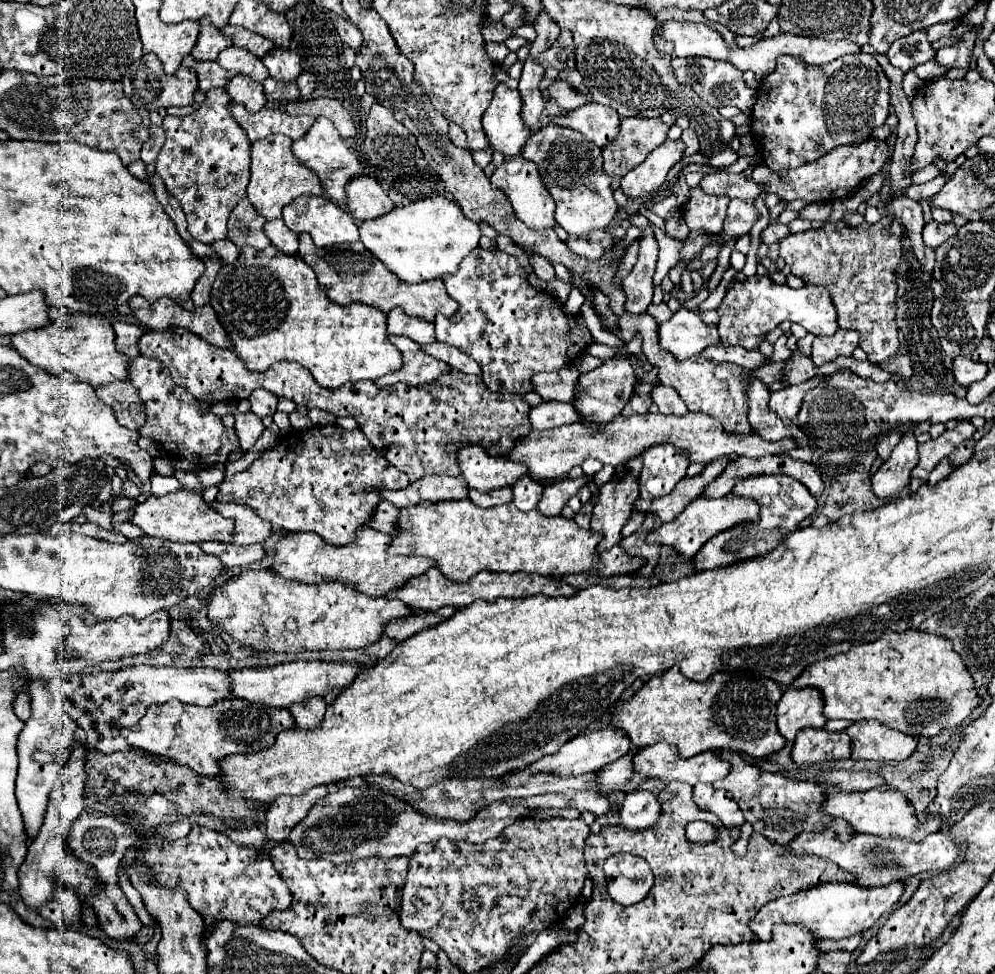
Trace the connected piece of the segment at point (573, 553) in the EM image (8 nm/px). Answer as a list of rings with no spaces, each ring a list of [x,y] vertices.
[[[469,499],[447,503],[423,503],[423,507],[403,507],[395,523],[389,553],[423,555],[437,563],[437,569],[451,581],[467,581],[481,569],[487,571],[525,571],[543,577],[561,577],[565,573],[585,573],[597,567],[601,577],[632,574],[644,561],[632,557],[619,545],[599,554],[595,551],[601,537],[579,529],[573,521],[539,515],[537,509],[525,513],[513,503],[481,509]]]

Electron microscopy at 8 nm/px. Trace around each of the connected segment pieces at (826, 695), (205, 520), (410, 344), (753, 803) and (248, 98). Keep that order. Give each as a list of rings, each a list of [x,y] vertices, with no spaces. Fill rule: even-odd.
[[[923,631],[883,635],[873,643],[851,647],[845,655],[815,661],[791,687],[815,687],[823,695],[827,719],[877,719],[891,729],[913,737],[933,737],[941,729],[963,723],[979,705],[979,695],[963,659],[953,651],[951,641]]]
[[[179,489],[173,493],[167,493],[163,497],[149,495],[145,501],[137,501],[133,505],[133,517],[129,523],[141,527],[145,535],[165,539],[165,541],[181,541],[181,543],[201,543],[201,541],[223,541],[231,543],[231,531],[233,521],[221,517],[215,509],[211,509],[201,495]]]
[[[389,335],[389,341],[401,351],[403,355],[403,365],[399,371],[387,373],[379,379],[375,379],[375,383],[379,387],[385,385],[395,385],[395,383],[407,383],[407,385],[425,385],[425,383],[433,383],[435,379],[439,379],[439,375],[447,369],[451,369],[447,363],[423,353],[419,349],[419,345],[407,337],[395,337]]]
[[[735,757],[731,773],[713,785],[715,789],[731,791],[745,815],[753,825],[753,831],[759,831],[771,843],[787,845],[789,839],[803,831],[821,831],[827,825],[827,817],[819,813],[819,803],[823,801],[823,789],[809,781],[793,781],[777,773],[759,769],[759,765],[747,763],[743,757]]]
[[[235,75],[235,77],[227,83],[225,89],[229,91],[229,97],[231,97],[233,103],[245,105],[247,111],[251,111],[251,113],[263,109],[265,103],[267,103],[265,95],[261,95],[261,89],[263,89],[261,83],[251,81],[251,79],[247,79],[245,75]]]

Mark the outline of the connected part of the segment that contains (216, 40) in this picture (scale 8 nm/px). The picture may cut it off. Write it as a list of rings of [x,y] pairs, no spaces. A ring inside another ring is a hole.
[[[203,17],[199,21],[199,25],[201,25],[199,39],[197,39],[197,45],[191,51],[191,57],[193,59],[199,59],[199,61],[215,61],[217,55],[225,47],[231,47],[233,45],[231,39],[225,39],[223,33],[219,29],[215,29],[207,17]]]

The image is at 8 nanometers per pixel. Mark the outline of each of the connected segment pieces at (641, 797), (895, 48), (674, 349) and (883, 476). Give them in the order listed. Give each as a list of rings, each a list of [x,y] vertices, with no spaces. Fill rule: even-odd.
[[[651,791],[627,793],[619,811],[621,827],[627,831],[643,831],[647,827],[653,827],[653,823],[659,819],[659,813],[659,801]]]
[[[917,31],[897,39],[887,51],[889,61],[901,71],[909,71],[935,57],[935,49],[927,39],[927,31]]]
[[[681,307],[669,321],[659,325],[659,343],[677,359],[699,355],[707,345],[719,341],[717,327],[701,321],[699,313]]]
[[[909,431],[903,435],[901,443],[893,449],[889,461],[885,461],[877,473],[871,477],[871,491],[879,499],[895,499],[901,489],[907,489],[911,469],[919,463],[917,441]]]

